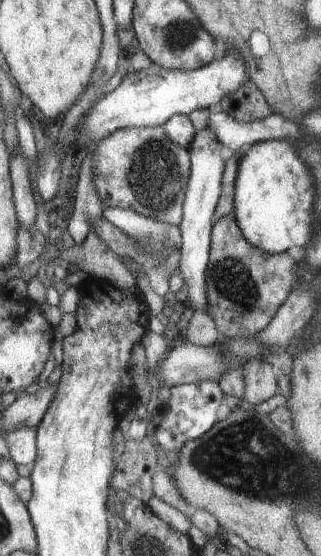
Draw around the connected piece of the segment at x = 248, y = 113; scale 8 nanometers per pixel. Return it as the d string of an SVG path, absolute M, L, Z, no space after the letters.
M247 81L236 92L227 93L219 102L219 107L236 121L248 123L270 115L271 107L255 85Z

